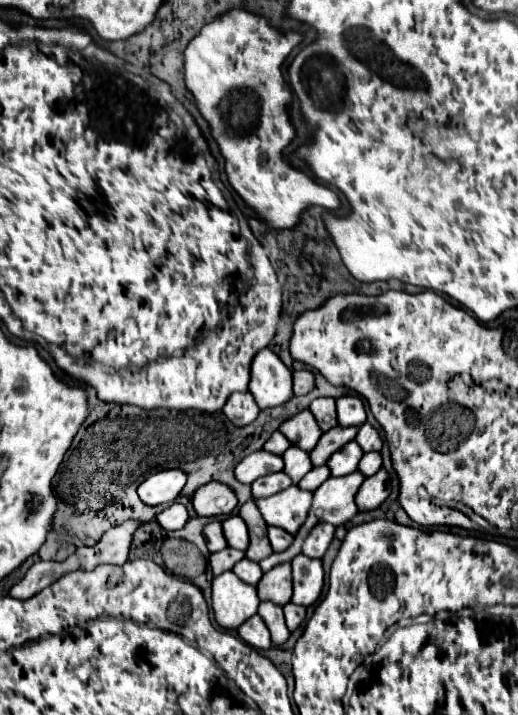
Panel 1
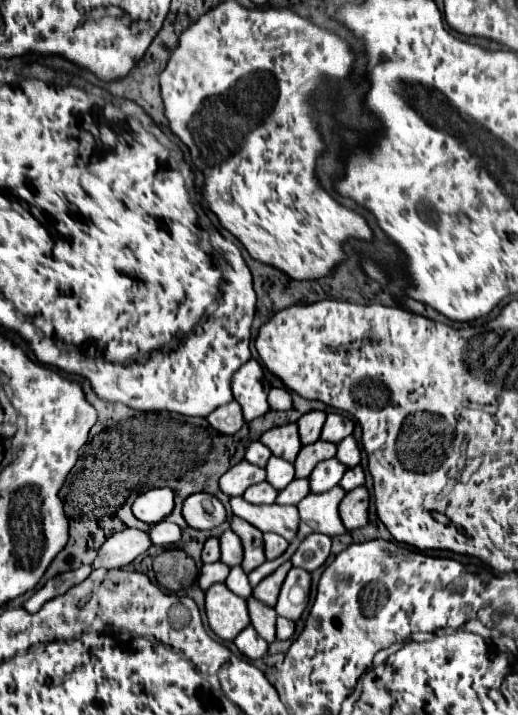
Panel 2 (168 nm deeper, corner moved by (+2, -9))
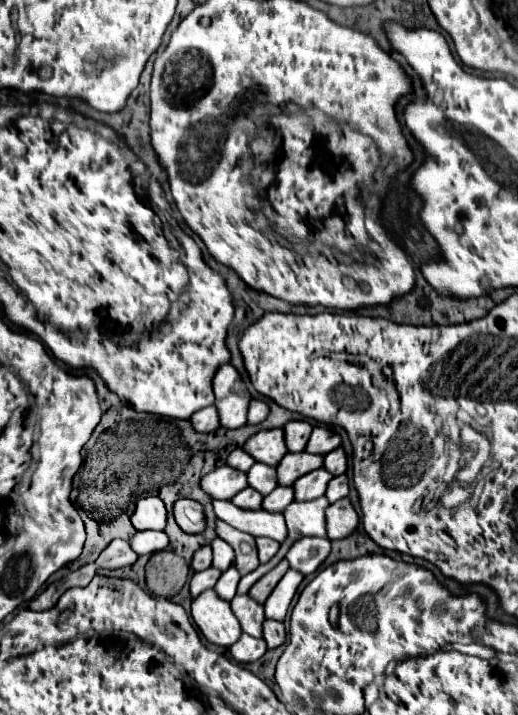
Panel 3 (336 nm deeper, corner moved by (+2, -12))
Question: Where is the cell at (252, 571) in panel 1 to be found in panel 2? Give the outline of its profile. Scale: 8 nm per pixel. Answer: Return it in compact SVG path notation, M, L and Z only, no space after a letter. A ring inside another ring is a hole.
M232 567L230 575L226 579L226 587L236 593L238 597L250 597L252 595L252 587L248 583L248 575L240 569L240 567Z

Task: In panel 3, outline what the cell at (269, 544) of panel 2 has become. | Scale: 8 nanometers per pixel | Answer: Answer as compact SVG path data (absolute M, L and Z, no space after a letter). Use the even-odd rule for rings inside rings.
M258 538L256 544L258 544L258 558L260 558L262 564L266 564L278 552L278 548L280 548L280 544L270 540L270 538Z

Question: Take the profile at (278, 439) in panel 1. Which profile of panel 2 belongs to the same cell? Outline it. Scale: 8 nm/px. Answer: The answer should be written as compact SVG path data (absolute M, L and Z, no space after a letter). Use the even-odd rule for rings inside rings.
M254 441L254 443L250 443L248 447L246 447L246 455L244 455L244 459L248 461L248 463L252 463L252 465L258 465L258 467L262 467L262 465L266 465L266 461L270 459L270 449L266 449L260 441Z

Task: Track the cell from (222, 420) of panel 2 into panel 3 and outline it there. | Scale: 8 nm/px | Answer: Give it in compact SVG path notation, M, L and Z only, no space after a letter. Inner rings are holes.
M216 406L210 408L202 408L198 412L194 412L194 416L190 418L192 426L198 432L216 432L220 428L220 420L218 420L218 410Z

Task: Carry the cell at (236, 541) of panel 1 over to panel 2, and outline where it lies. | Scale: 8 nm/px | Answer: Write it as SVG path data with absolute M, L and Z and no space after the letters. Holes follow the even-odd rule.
M224 531L220 537L220 561L238 561L238 563L226 563L226 565L240 565L242 563L242 543L238 541L238 535L234 531Z

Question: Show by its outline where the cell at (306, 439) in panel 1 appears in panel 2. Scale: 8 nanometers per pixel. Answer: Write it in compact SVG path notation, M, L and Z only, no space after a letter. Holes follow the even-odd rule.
M288 423L282 427L268 429L266 433L262 433L262 437L258 441L262 445L266 445L274 457L280 457L280 459L290 461L290 463L294 461L294 457L298 455L298 449L302 447L298 441L296 423Z

